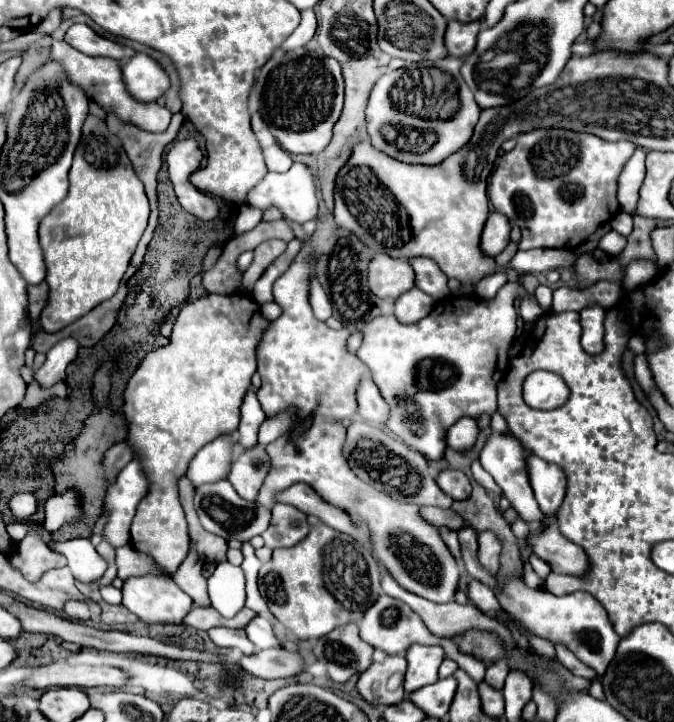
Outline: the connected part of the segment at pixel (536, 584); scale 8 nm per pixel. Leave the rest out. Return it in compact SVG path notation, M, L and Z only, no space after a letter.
M523 562L523 579L526 585L533 589L545 588L545 580L540 579L528 562Z

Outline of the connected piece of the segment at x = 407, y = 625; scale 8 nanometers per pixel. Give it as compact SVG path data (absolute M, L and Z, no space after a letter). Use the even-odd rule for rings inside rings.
M380 595L380 599L376 599L376 603L358 621L358 629L360 629L360 637L366 643L370 643L374 649L382 649L388 655L404 655L408 647L414 643L420 643L420 645L442 645L444 643L444 639L428 633L420 617L416 617L406 603L400 603L400 599L394 599L390 595Z

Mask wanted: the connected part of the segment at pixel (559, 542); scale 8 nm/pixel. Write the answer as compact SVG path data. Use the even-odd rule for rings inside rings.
M554 519L548 521L542 535L530 533L528 543L532 545L532 553L544 559L554 573L582 577L586 571L590 571L590 561L584 549L562 537Z

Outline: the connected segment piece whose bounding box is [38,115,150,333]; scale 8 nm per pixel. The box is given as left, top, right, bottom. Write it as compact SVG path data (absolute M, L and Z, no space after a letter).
M88 115L70 169L68 195L40 221L38 229L48 283L48 303L40 313L40 325L46 333L64 329L118 291L148 215L144 185L136 177L120 139L106 129L102 119Z

